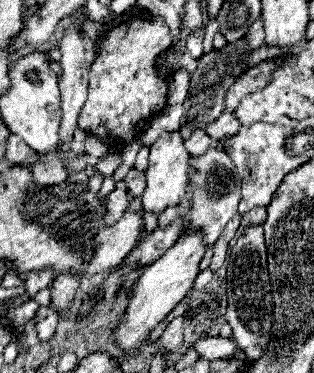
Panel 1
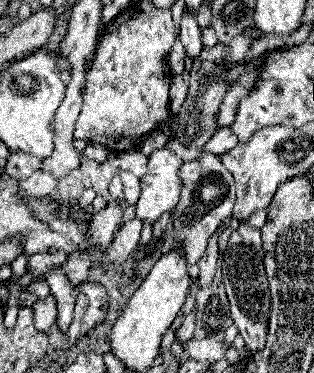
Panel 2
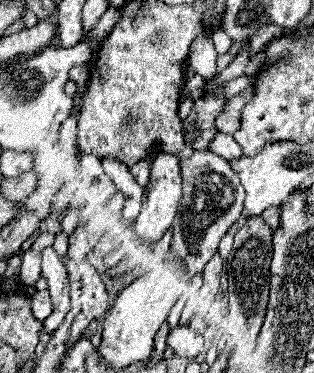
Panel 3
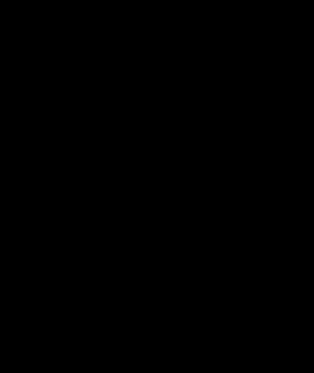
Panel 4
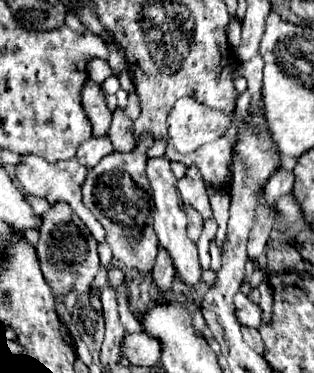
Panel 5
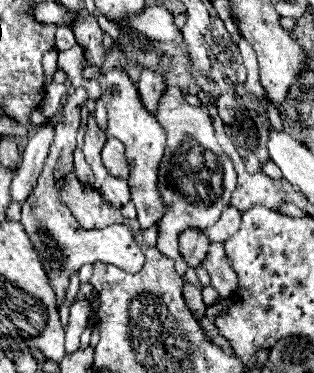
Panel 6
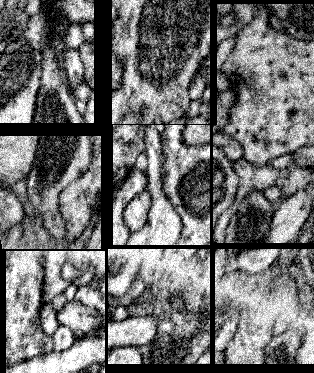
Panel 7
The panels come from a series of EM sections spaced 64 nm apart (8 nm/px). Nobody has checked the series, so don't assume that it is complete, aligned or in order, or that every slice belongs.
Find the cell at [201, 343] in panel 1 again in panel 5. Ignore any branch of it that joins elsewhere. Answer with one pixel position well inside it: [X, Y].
[141, 351]

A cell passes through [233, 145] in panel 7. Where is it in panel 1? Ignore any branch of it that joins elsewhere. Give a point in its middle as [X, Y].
[224, 128]

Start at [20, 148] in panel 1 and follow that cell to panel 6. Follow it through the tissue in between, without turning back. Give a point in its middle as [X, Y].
[31, 160]

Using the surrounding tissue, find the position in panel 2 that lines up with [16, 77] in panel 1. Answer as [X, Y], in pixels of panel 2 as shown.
[12, 87]

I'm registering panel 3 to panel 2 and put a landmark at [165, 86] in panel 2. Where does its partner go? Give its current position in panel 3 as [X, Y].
[171, 92]

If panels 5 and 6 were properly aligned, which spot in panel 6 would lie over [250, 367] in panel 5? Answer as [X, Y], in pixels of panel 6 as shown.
[66, 9]

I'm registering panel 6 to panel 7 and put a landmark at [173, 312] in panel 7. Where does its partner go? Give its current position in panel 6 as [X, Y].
[176, 42]

